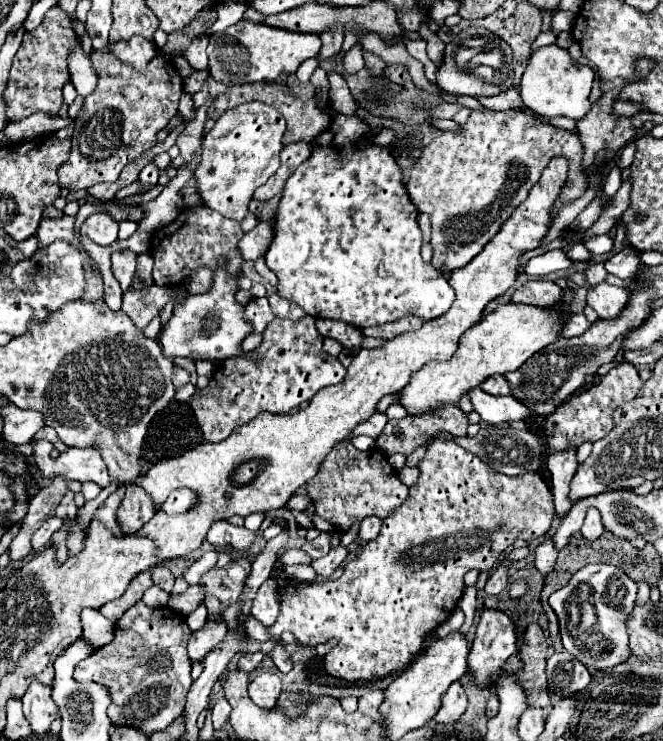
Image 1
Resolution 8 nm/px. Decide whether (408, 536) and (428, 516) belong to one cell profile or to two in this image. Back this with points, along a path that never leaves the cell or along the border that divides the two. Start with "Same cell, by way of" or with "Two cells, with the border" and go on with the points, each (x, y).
Same cell, by way of (415, 534)

